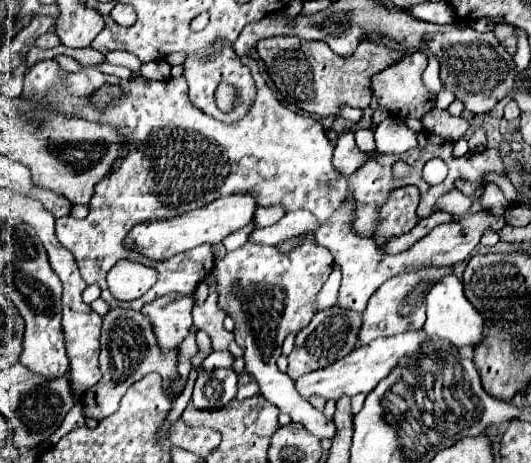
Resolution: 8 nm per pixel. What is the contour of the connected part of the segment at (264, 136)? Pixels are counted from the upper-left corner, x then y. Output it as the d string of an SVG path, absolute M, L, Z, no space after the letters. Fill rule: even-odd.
M249 55L241 57L240 60L243 65L251 69L257 95L249 113L239 123L221 123L205 115L201 109L195 109L195 105L189 101L187 81L183 77L169 79L169 81L149 81L145 77L139 77L135 81L125 81L111 75L103 75L99 69L93 67L81 69L77 73L67 73L53 59L39 61L31 67L31 71L27 71L25 87L23 87L25 95L45 97L45 91L49 91L51 87L57 93L67 91L73 97L73 101L81 103L81 109L65 105L61 107L63 113L73 113L79 117L89 117L89 121L103 121L103 123L117 125L117 129L123 133L127 141L125 145L127 157L115 165L115 171L111 173L109 179L97 185L95 195L89 203L91 209L89 215L81 221L67 215L57 219L55 223L57 241L73 253L83 281L87 285L97 283L101 287L101 299L109 303L109 307L127 307L139 311L147 301L161 297L165 293L193 295L197 285L213 269L211 245L199 245L167 261L147 261L147 257L139 257L139 253L123 245L123 237L127 235L127 231L131 231L133 225L141 221L175 217L179 213L199 209L223 195L251 193L261 207L283 205L287 211L307 209L323 223L325 219L329 219L331 211L341 205L347 193L351 193L357 203L355 229L359 235L371 237L371 233L375 231L375 211L379 209L379 205L383 205L383 199L387 199L387 193L391 189L403 185L421 187L423 207L419 209L419 215L427 217L431 213L433 203L441 195L454 189L455 179L483 183L481 173L485 171L499 171L501 175L505 175L503 161L495 149L483 149L455 159L451 155L453 151L451 141L445 141L443 137L431 133L419 133L419 147L401 155L371 153L375 155L375 159L367 161L353 175L343 177L331 165L333 145L323 125L309 115L299 115L283 107L273 95L273 91L267 87L265 79L261 77L257 61L251 59ZM105 85L115 85L123 91L119 101L113 101L105 109L97 109L91 103L81 101L81 93L83 97L87 97ZM433 157L439 157L449 165L449 175L441 185L429 185L423 179L423 165ZM397 161L411 165L411 173L403 179L393 177L393 165ZM121 259L143 263L147 267L157 269L159 273L157 283L143 297L129 303L119 303L117 299L113 299L105 279L109 269Z

